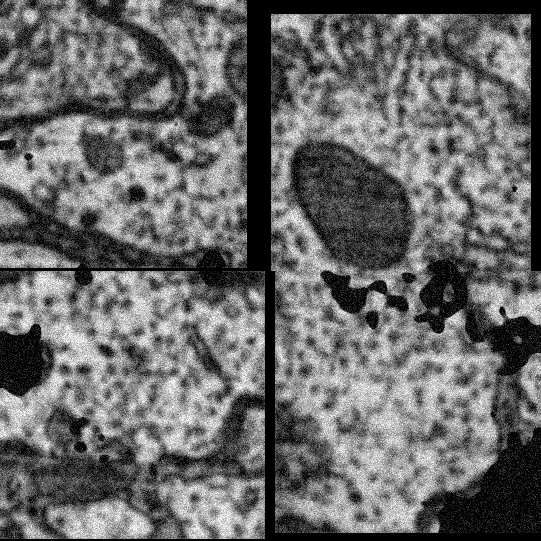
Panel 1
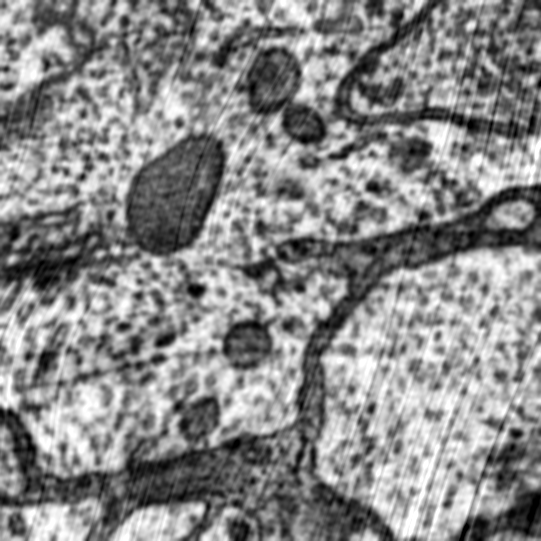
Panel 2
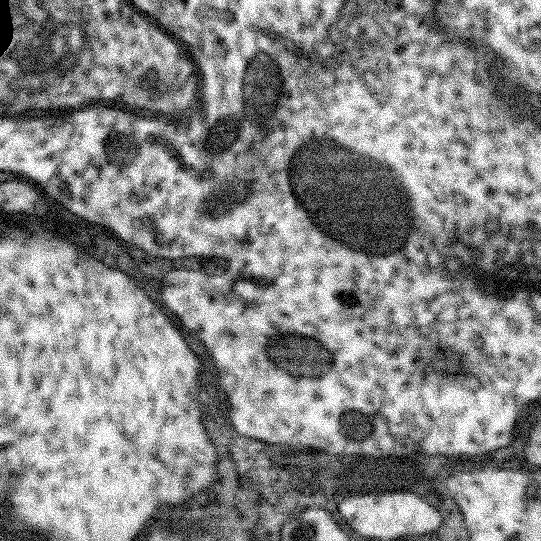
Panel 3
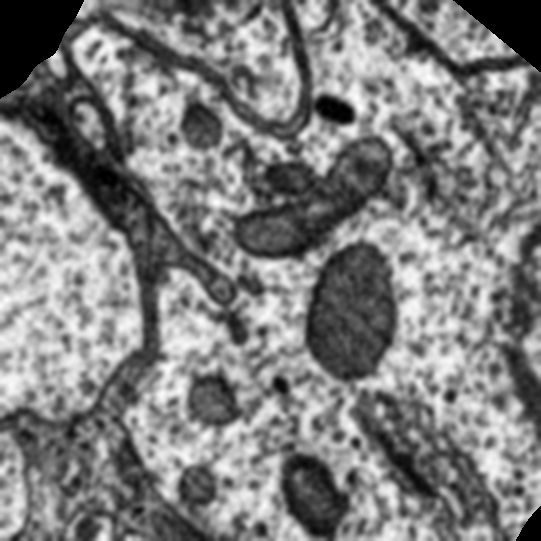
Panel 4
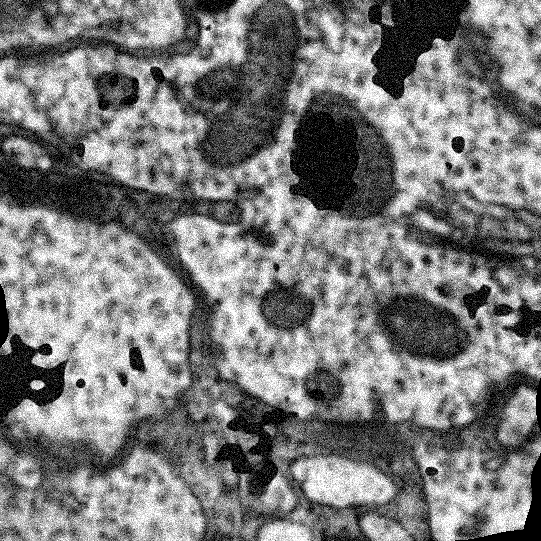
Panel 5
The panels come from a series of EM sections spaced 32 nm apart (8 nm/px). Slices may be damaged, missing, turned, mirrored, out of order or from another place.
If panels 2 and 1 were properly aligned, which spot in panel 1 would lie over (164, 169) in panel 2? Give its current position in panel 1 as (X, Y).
(360, 176)

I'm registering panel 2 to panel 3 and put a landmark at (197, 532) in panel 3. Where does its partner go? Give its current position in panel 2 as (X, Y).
(333, 526)

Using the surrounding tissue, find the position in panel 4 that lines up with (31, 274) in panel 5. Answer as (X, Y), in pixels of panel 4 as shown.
(25, 226)

